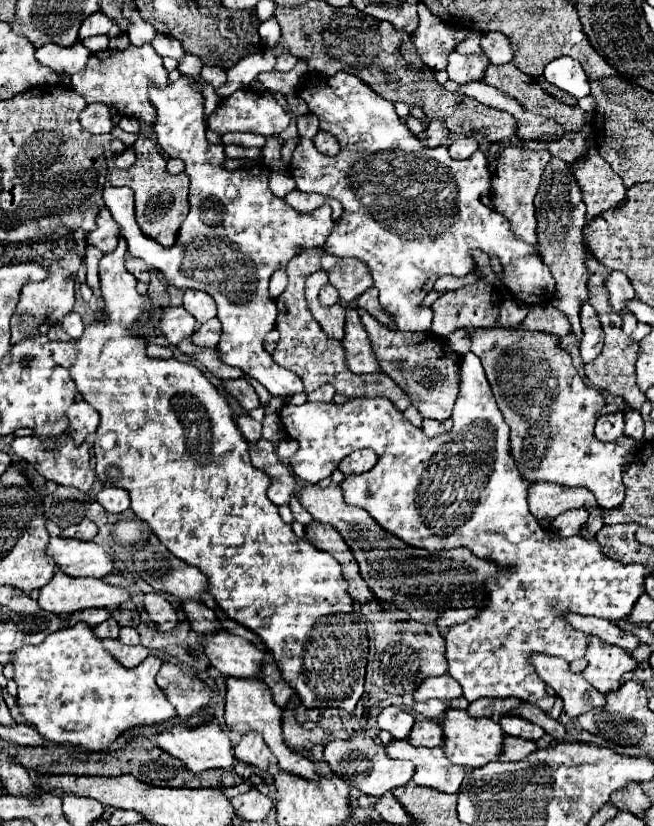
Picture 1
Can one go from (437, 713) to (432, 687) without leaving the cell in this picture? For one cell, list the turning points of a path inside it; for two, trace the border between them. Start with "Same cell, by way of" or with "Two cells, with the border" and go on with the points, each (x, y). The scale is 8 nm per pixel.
Two cells, with the border (412, 700), (417, 702), (426, 702), (427, 700), (437, 699), (448, 702)

